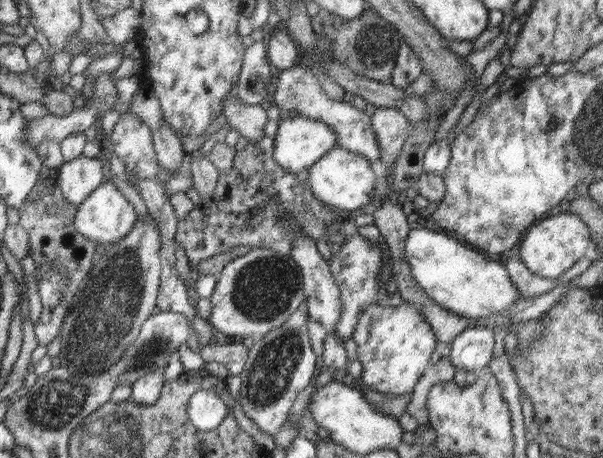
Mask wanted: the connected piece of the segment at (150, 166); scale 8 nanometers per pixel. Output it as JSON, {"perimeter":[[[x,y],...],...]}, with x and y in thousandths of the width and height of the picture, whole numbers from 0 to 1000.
{"perimeter":[[[214,245],[201,249],[177,306],[184,310],[184,321],[192,341],[204,349],[211,373],[219,373],[219,378],[226,378],[227,386],[237,391],[260,384],[267,365],[262,358],[260,336],[255,328],[252,290],[247,275],[240,273],[232,255]]]}

